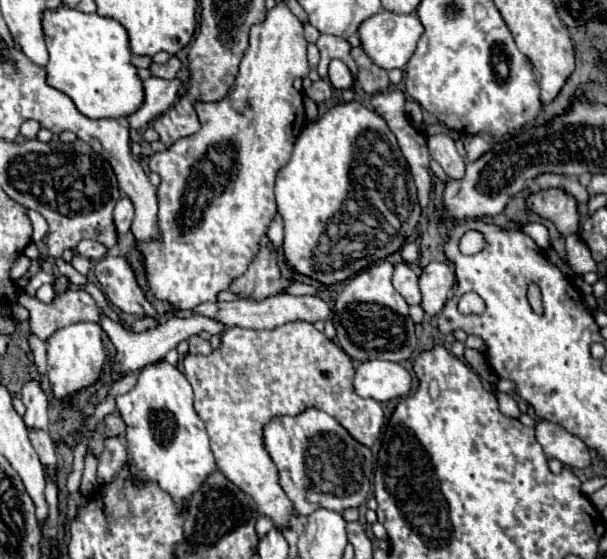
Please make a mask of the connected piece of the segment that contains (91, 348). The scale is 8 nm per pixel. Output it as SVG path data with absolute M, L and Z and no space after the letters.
M76 322L66 328L60 328L46 340L46 352L48 352L48 378L54 396L66 400L72 392L98 380L100 368L106 358L106 350L102 346L102 328L98 322Z

